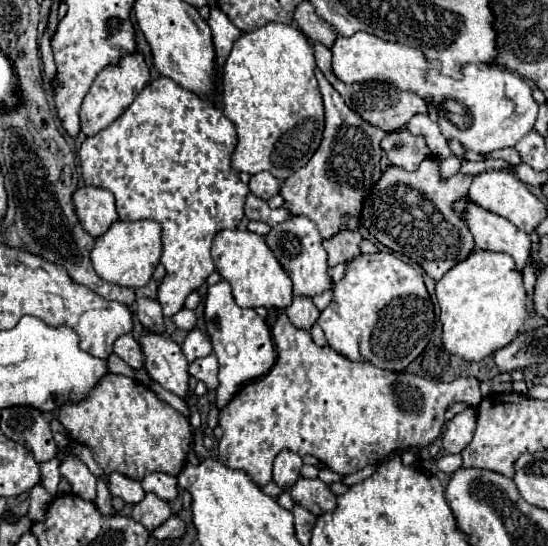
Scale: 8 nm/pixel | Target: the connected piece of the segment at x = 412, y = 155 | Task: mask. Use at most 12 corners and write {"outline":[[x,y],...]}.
{"outline":[[404,127],[384,137],[390,163],[414,171],[430,155],[422,137]]}

